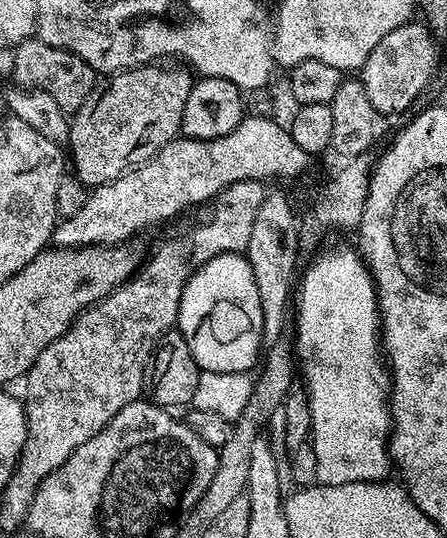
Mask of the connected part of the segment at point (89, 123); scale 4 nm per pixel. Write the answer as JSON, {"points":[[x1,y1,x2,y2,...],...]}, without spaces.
{"points":[[180,65,131,67,128,71,107,76,92,90,90,97,86,97,86,105,82,105,82,109,78,109,70,119,66,147,70,152,71,166,72,163,76,166,74,174,77,180,89,189,100,187,122,177,147,159,153,159,171,139,180,135,182,109,186,109,186,97,190,97,193,82,193,72]]}

